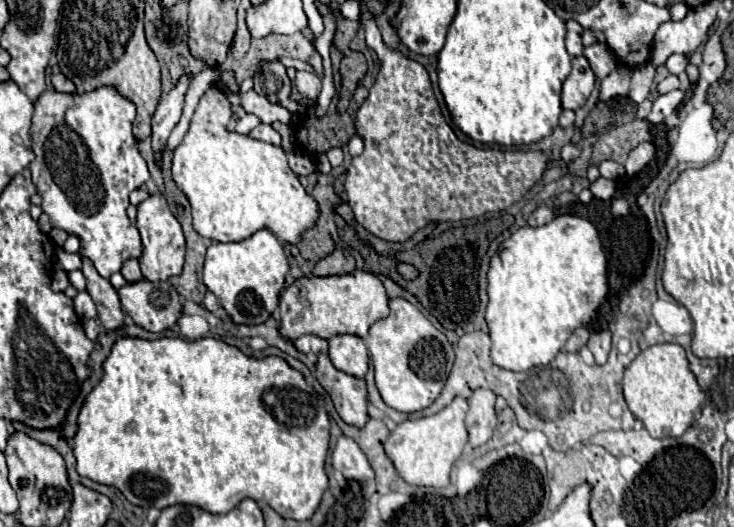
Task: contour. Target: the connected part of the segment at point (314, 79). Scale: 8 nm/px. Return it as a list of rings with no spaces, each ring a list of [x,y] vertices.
[[[297,72],[295,86],[303,98],[317,98],[321,92],[321,78],[313,72]]]

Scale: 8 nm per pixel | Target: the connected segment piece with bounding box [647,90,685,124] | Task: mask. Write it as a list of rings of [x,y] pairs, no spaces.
[[[673,90],[673,92],[661,94],[661,96],[653,102],[653,110],[651,110],[651,114],[647,116],[649,122],[653,122],[653,124],[663,122],[667,116],[671,116],[673,112],[677,112],[677,108],[681,106],[683,98],[685,98],[685,92],[683,92],[683,90]]]

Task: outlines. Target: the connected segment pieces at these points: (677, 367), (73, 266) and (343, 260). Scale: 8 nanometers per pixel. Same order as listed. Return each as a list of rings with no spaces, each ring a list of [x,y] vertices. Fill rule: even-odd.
[[[655,344],[639,352],[625,370],[623,394],[629,410],[653,438],[677,438],[685,434],[693,422],[693,414],[701,412],[701,404],[705,404],[705,392],[689,370],[685,350],[679,344]]]
[[[57,250],[55,254],[55,268],[63,268],[67,272],[81,270],[81,256],[79,254],[67,254],[65,250]]]
[[[335,250],[333,254],[315,264],[313,276],[339,276],[339,274],[349,274],[353,270],[355,270],[355,260],[347,252]]]

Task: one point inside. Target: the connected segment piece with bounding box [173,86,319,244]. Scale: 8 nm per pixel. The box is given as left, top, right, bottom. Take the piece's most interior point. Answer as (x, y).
(237, 186)

